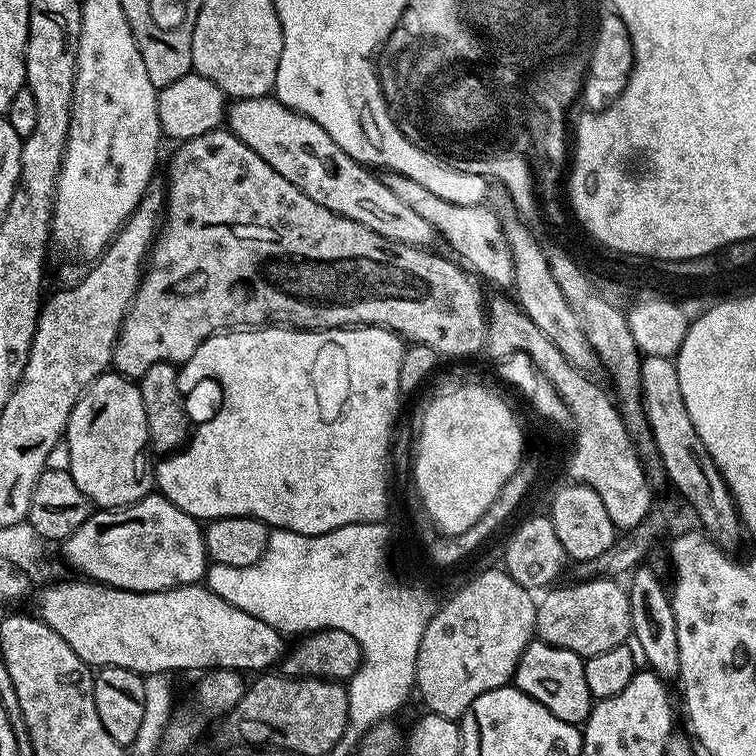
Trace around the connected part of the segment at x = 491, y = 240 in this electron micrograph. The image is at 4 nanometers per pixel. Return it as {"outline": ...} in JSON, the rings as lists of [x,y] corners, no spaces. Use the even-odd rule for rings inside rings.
{"outline":[[[408,174],[389,175],[392,177],[387,177],[386,183],[394,194],[398,194],[398,198],[402,198],[404,205],[410,206],[410,210],[414,210],[424,221],[430,222],[430,226],[437,232],[439,239],[441,241],[444,239],[457,252],[455,255],[481,281],[487,282],[489,280],[496,287],[496,290],[511,289],[516,279],[516,271],[514,270],[512,251],[504,233],[505,221],[499,220],[488,209],[488,206],[451,204],[432,191],[427,183],[419,184],[418,181],[411,180],[408,176],[400,175]]]}

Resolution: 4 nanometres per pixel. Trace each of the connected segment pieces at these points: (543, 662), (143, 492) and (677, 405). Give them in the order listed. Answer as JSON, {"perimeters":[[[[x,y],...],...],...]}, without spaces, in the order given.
{"perimeters":[[[[539,638],[533,639],[518,666],[514,677],[515,687],[522,689],[530,698],[542,702],[548,710],[562,722],[580,726],[592,713],[594,697],[586,678],[585,657],[570,650],[562,650],[553,644],[547,644]]],[[[115,370],[102,373],[81,396],[80,401],[68,419],[66,446],[70,450],[70,469],[74,482],[78,482],[78,490],[86,494],[93,505],[104,510],[119,510],[130,504],[139,504],[154,488],[154,468],[148,465],[150,457],[150,441],[148,423],[146,422],[146,406],[142,402],[139,383],[135,379],[121,376]]],[[[644,356],[640,361],[640,384],[642,387],[642,399],[644,401],[645,415],[648,418],[651,437],[660,450],[660,458],[668,470],[668,476],[672,484],[692,503],[696,516],[700,519],[699,527],[707,535],[711,536],[721,548],[736,550],[740,544],[740,532],[742,536],[742,521],[740,512],[736,509],[736,499],[728,488],[728,483],[722,478],[722,474],[714,466],[706,446],[702,446],[702,438],[694,430],[694,422],[690,422],[690,414],[686,414],[686,402],[682,402],[682,386],[678,386],[678,370],[675,363],[667,356]]]]}

